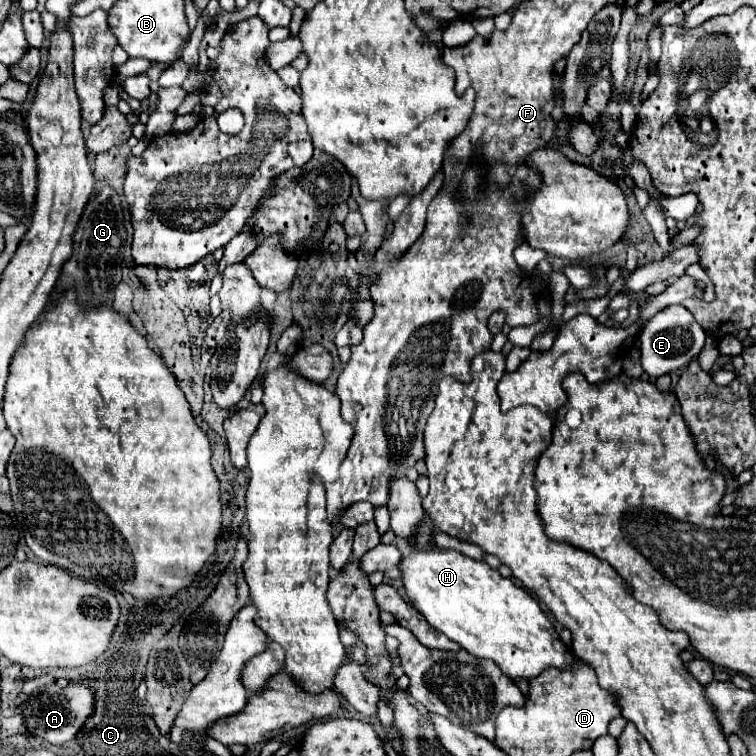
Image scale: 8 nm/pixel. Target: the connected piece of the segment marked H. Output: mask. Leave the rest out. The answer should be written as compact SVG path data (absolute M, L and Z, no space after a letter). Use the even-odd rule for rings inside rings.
M413 549L407 557L401 561L401 573L403 573L403 585L407 591L407 597L411 605L425 615L427 623L435 627L437 631L445 633L451 641L459 643L467 653L475 657L485 657L495 661L507 677L515 679L533 679L539 673L543 673L549 667L555 669L569 669L569 665L575 663L575 651L569 643L565 643L555 627L551 625L547 613L541 609L539 601L523 587L517 587L511 579L503 579L497 569L491 569L483 561L473 561L461 553L455 551L443 551L443 549L427 549L419 551Z

